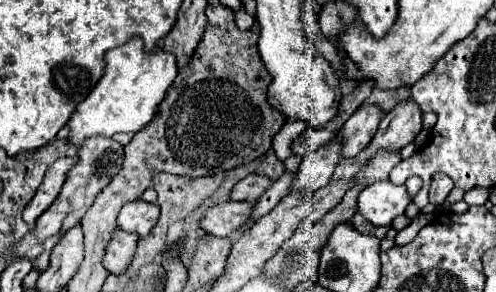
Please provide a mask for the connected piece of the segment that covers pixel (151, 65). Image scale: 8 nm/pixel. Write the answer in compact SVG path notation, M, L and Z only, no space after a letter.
M134 38L124 46L118 46L106 54L106 72L96 84L96 88L90 92L86 100L82 100L74 114L70 116L70 136L68 142L72 148L80 148L86 138L90 136L114 136L118 132L130 132L136 134L148 124L158 104L162 102L168 86L178 76L176 70L176 58L162 50L144 52L142 40Z

